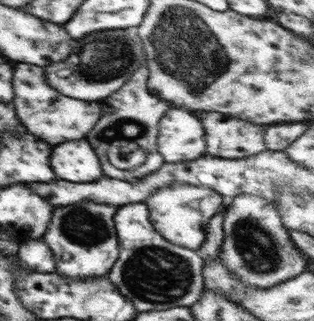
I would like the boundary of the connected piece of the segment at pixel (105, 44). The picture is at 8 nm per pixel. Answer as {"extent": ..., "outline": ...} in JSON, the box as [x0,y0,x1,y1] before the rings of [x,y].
{"extent":[44,29,146,100],"outline":[[[108,29],[92,32],[78,40],[78,46],[64,62],[50,64],[44,68],[48,84],[64,96],[78,100],[100,100],[122,88],[130,80],[130,72],[146,63],[143,44],[130,39],[125,29]]]}

